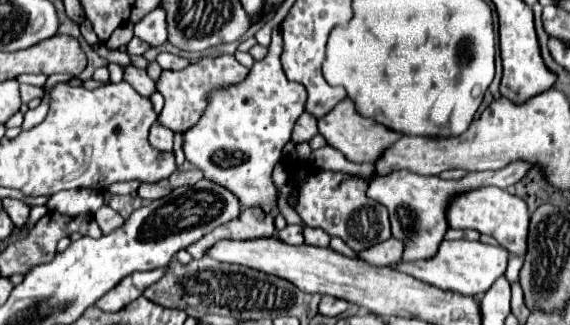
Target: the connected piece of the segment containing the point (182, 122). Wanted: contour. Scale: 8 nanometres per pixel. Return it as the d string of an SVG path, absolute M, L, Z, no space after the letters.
M233 55L203 57L197 63L191 63L189 67L185 67L185 71L163 71L163 75L157 83L159 93L165 97L165 107L159 115L159 123L163 127L169 127L171 131L181 131L181 133L187 131L201 119L211 91L225 89L229 85L237 85L247 75L249 75L249 69L243 67Z

